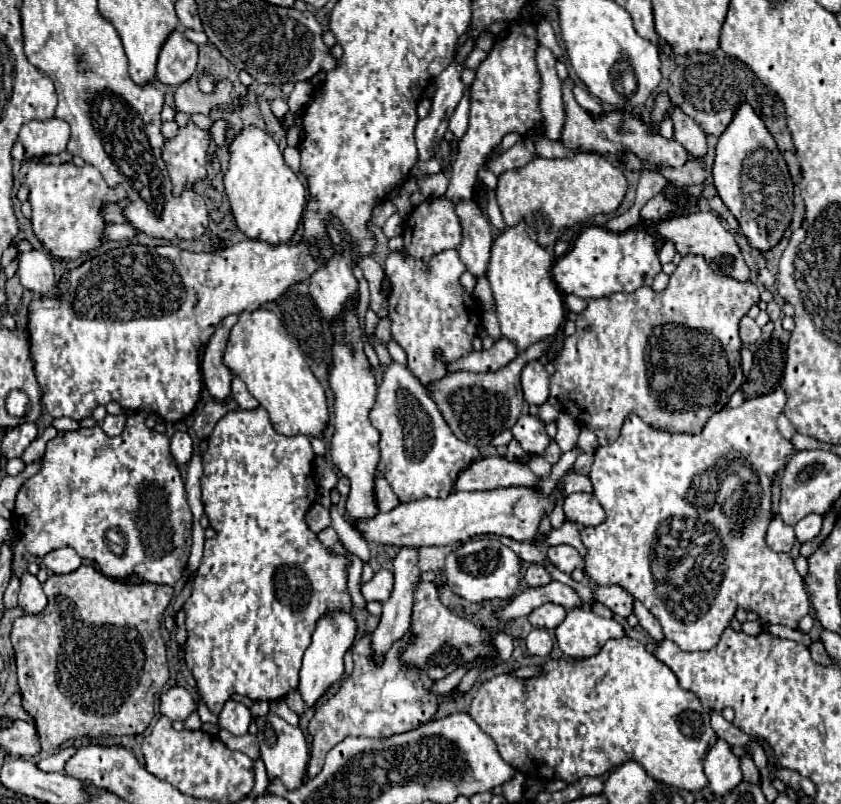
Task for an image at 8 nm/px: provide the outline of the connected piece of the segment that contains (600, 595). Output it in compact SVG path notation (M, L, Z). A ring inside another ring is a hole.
M594 586L592 594L594 594L594 602L604 604L614 614L618 614L622 618L628 618L632 614L634 598L624 588L620 588L620 586Z

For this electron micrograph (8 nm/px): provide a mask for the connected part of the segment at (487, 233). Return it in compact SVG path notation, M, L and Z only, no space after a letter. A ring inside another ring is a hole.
M460 198L454 202L454 210L462 226L462 246L458 250L462 262L474 276L482 276L486 272L494 242L490 222L484 218L480 206L474 200Z

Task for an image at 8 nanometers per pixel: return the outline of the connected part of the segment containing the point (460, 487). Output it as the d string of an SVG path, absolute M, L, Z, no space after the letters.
M574 446L570 452L564 452L562 458L560 458L560 462L552 466L550 476L544 476L544 478L538 478L524 462L508 462L504 456L478 458L478 460L474 460L474 464L470 464L470 466L458 476L454 488L456 488L458 492L476 492L476 490L486 492L486 490L496 490L496 488L512 488L512 486L518 486L518 488L536 490L538 494L542 494L544 498L548 498L548 496L554 492L554 488L556 488L558 480L562 478L562 474L572 468L572 464L574 464L574 460L578 458L578 454L580 454L580 448L578 448L578 446Z

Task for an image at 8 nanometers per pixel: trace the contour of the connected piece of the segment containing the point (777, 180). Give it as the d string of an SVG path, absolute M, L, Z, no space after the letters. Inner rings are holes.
M742 102L732 122L718 138L712 178L718 196L738 220L750 246L756 250L770 250L776 246L792 220L792 180L772 134L748 102Z

